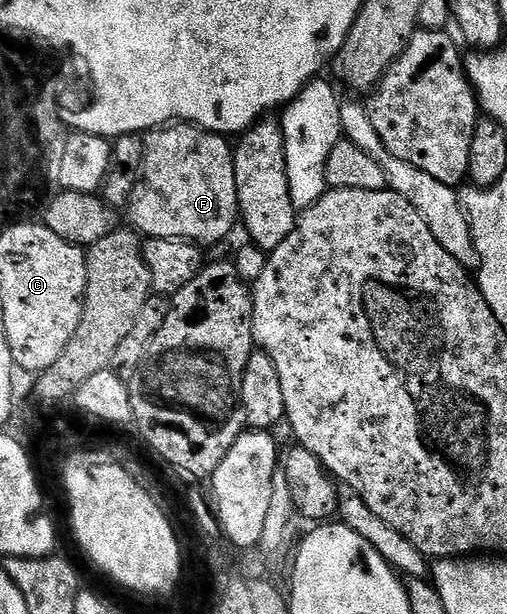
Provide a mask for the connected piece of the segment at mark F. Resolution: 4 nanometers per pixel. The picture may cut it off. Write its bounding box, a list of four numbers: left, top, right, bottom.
[126,121,240,245]

